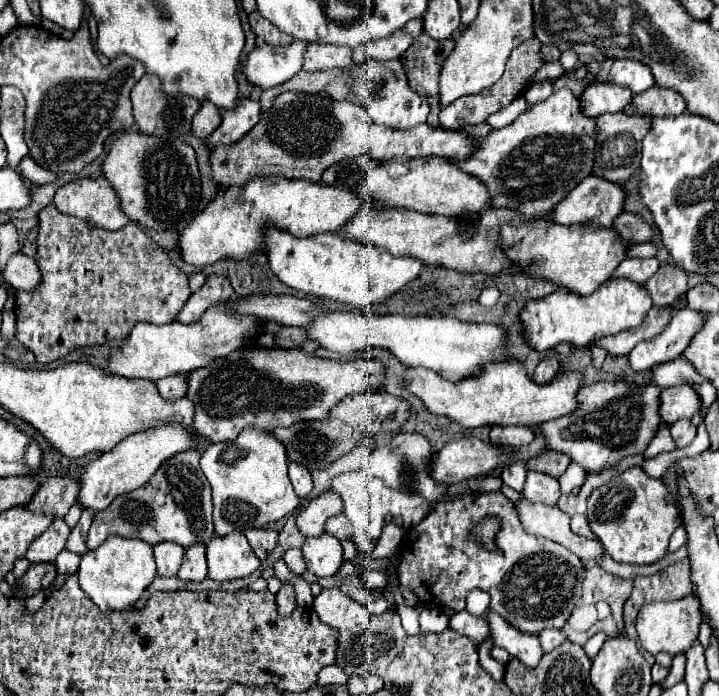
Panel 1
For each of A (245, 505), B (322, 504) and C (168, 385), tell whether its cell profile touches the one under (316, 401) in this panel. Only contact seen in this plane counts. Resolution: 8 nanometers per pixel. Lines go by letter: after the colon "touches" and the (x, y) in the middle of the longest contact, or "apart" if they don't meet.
A: touches (241, 431)
B: apart
C: touches (185, 384)

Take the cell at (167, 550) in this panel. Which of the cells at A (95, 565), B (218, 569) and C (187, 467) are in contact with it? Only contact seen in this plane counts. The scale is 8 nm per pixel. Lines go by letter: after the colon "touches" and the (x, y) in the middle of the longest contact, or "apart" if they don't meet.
A: touches (155, 561)
B: apart
C: touches (171, 541)

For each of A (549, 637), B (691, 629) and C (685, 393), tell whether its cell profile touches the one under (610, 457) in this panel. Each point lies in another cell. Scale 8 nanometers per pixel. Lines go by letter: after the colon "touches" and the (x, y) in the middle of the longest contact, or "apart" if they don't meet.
A: apart
B: apart
C: touches (657, 406)

